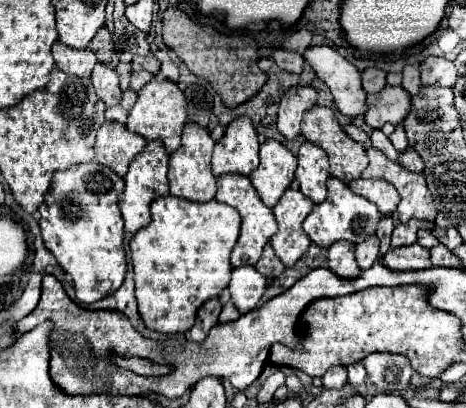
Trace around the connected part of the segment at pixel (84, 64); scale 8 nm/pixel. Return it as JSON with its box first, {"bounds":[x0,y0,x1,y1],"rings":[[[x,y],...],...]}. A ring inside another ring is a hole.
{"bounds":[52,42,96,76],"rings":[[[56,42],[52,46],[52,56],[58,66],[58,70],[74,76],[90,76],[92,68],[96,64],[96,56],[92,50],[76,50],[70,46],[64,46],[62,42]]]}

